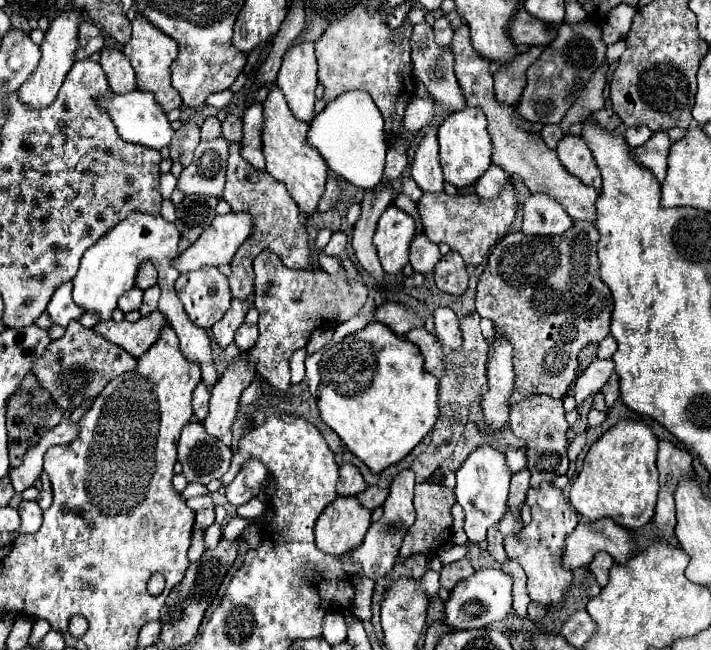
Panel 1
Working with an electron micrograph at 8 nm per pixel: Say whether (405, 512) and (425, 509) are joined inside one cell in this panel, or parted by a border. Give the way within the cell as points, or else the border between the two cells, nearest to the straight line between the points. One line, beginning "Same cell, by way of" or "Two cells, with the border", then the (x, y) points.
Two cells, with the border (399, 556), (404, 535), (416, 522), (414, 495), (417, 484)

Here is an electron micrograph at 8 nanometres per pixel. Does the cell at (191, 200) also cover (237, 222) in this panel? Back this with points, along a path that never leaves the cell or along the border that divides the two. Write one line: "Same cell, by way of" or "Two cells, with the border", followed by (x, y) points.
Two cells, with the border (179, 254), (197, 243), (204, 229), (212, 224), (217, 214)

